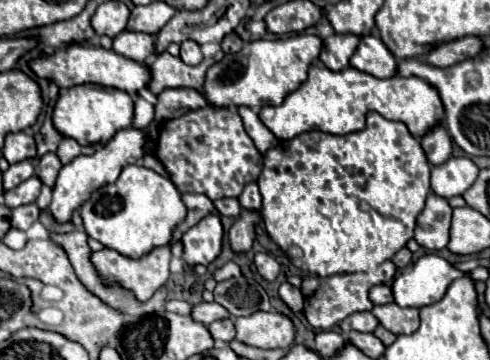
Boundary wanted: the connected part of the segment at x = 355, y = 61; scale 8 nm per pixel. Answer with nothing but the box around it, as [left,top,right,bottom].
[350,34,396,78]

